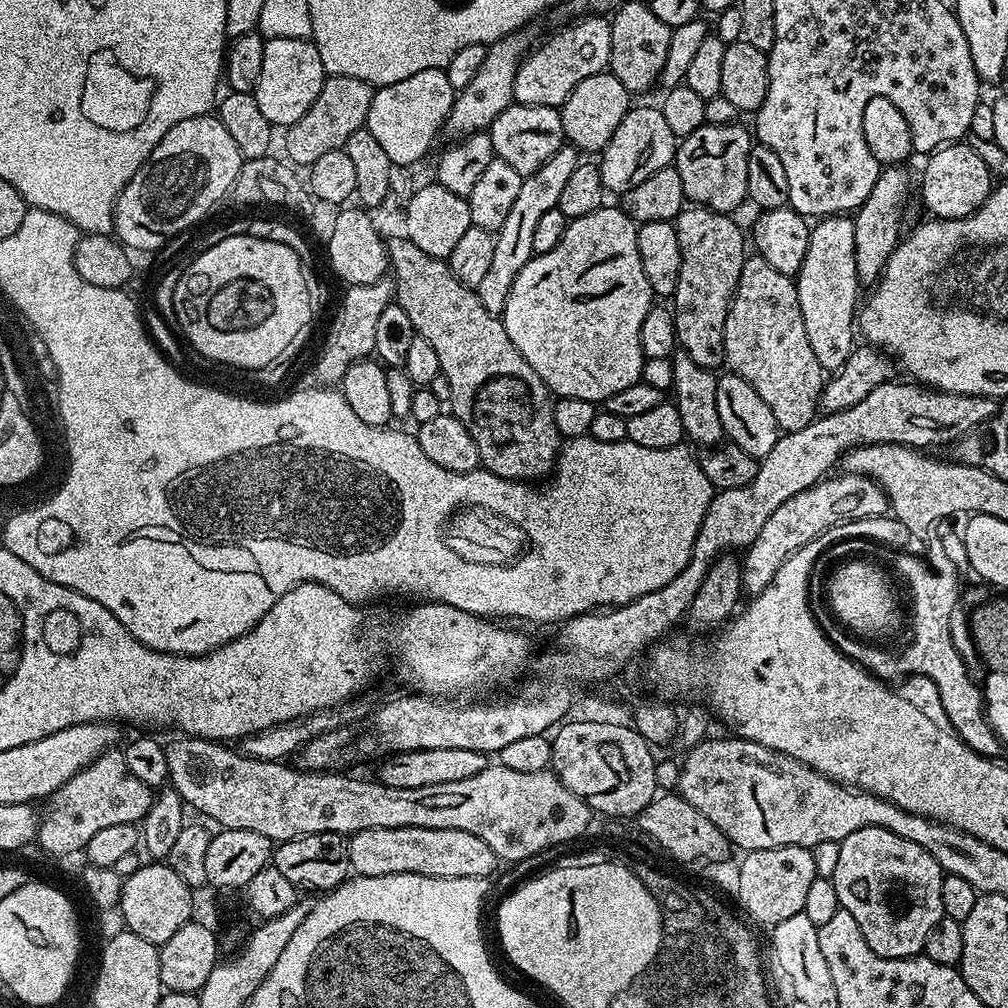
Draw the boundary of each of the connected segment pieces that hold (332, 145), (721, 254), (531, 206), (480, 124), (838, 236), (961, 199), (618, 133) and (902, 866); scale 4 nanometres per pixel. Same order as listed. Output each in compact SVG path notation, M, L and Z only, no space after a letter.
M328 76L322 86L322 94L314 98L314 106L298 118L298 122L287 125L284 136L284 148L288 151L287 159L293 165L307 166L318 162L322 154L329 150L343 148L344 143L354 134L354 130L365 127L370 114L373 85L362 82L358 78L345 76Z
M685 206L674 221L682 250L682 270L678 270L674 297L676 343L683 355L698 362L698 366L713 370L724 364L726 314L746 259L745 229L743 232L732 219L731 215L709 208Z
M565 146L557 150L547 162L542 162L534 174L524 177L522 190L518 190L518 198L514 198L514 207L506 222L495 232L494 258L490 262L490 271L483 276L482 282L474 285L474 291L480 297L482 306L490 310L490 314L500 316L506 306L506 298L510 298L510 286L514 286L514 278L518 278L518 270L526 266L534 255L534 229L546 210L554 210L558 206L558 197L562 195L567 180L574 175L574 170L582 162L582 156L577 149Z
M523 31L512 33L510 36L503 36L500 40L495 40L493 44L486 47L486 58L482 61L482 66L478 70L478 75L470 81L470 86L459 89L455 102L448 117L444 119L442 129L443 135L463 138L491 129L494 118L502 114L514 103L514 78L520 69L520 63L530 51L530 43L524 37Z
M847 215L826 216L817 219L811 225L808 233L808 245L806 246L806 258L802 258L802 266L796 271L794 279L796 282L796 293L798 294L798 306L802 310L802 323L806 326L806 339L810 342L810 347L814 349L814 358L818 358L818 362L824 368L825 373L831 374L836 372L846 363L850 358L850 354L854 351L852 339L857 339L858 336L858 303L856 304L856 299L859 298L860 291L862 291L858 270L854 266L854 226L852 225L852 220Z
M967 142L945 144L925 160L928 161L924 164L924 173L918 176L918 192L920 188L920 196L935 219L966 218L977 212L992 193L994 187L992 172L985 162L982 162L981 155Z
M629 107L626 118L622 118L618 130L614 130L614 138L599 153L598 167L602 174L602 182L609 193L626 194L638 186L638 182L646 182L650 174L669 167L675 161L678 138L666 126L666 118L662 118L659 107Z
M866 826L862 830L854 830L854 834L840 841L838 866L830 879L834 882L834 890L838 890L840 907L850 910L870 950L882 958L906 958L923 953L930 929L945 915L942 906L942 882L945 875L938 862L934 862L934 858L930 858L922 846L906 842L906 838L890 834L890 830Z

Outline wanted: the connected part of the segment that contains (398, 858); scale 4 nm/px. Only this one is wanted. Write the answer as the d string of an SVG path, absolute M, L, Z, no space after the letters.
M402 826L382 830L362 830L347 837L352 872L358 876L385 876L386 874L422 874L430 878L492 878L498 867L494 850L466 830L438 830L422 826Z

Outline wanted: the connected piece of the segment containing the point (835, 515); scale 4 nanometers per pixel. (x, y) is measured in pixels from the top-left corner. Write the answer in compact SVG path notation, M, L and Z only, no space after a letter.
M829 475L800 494L794 494L794 498L782 502L782 506L778 506L778 510L774 510L774 514L770 514L770 519L763 524L758 538L754 538L754 542L743 549L740 587L745 593L755 594L766 590L778 572L778 566L782 566L782 562L786 562L794 550L806 546L806 542L818 538L826 530L867 516L883 516L889 511L888 495L875 480L866 475L836 475Z

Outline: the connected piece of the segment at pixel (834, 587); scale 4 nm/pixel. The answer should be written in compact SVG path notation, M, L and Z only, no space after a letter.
M848 560L828 580L828 604L845 629L864 638L880 638L896 620L896 596L880 568L864 560Z

